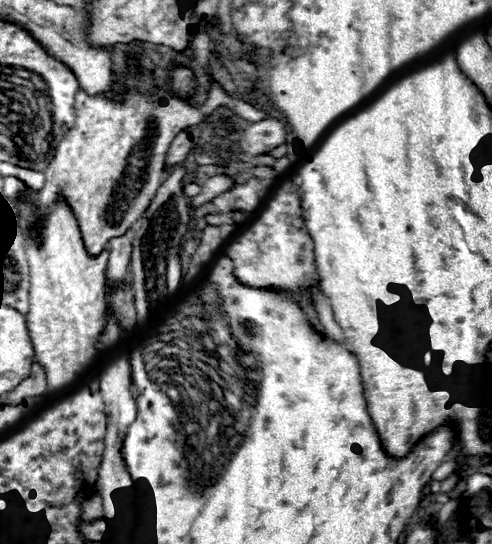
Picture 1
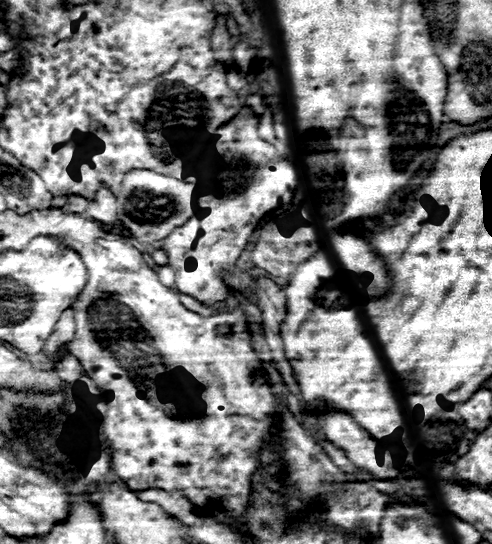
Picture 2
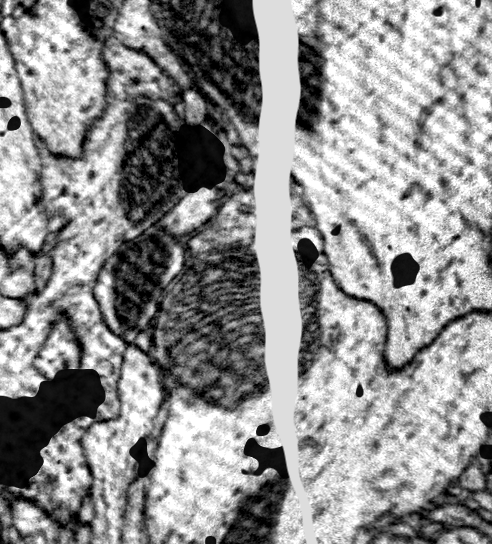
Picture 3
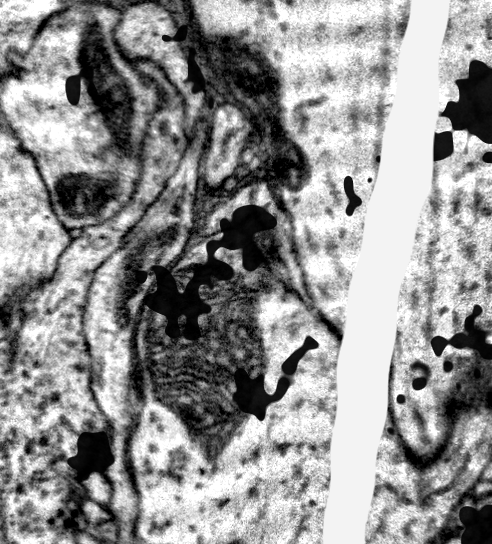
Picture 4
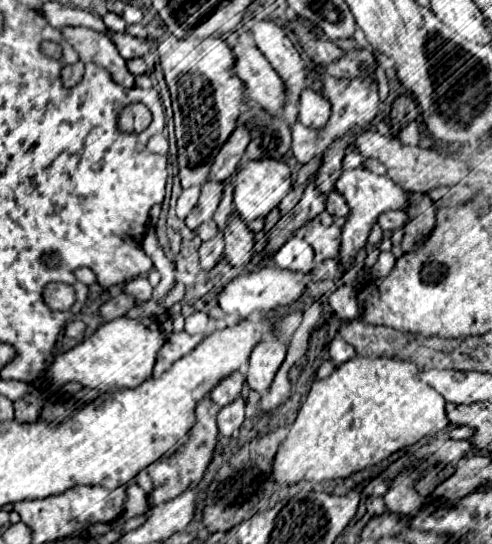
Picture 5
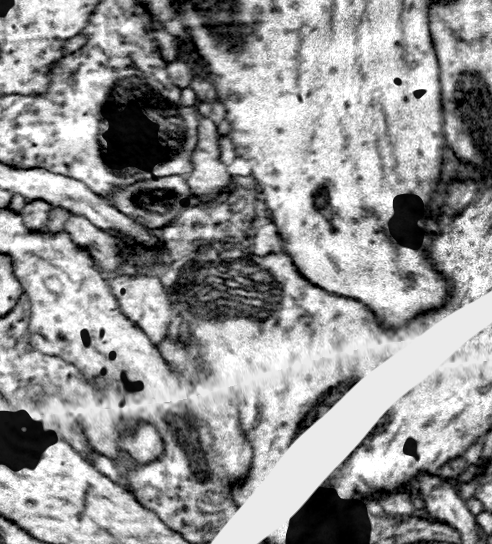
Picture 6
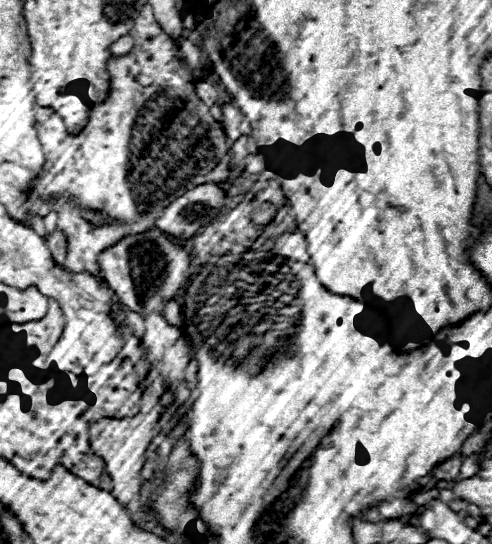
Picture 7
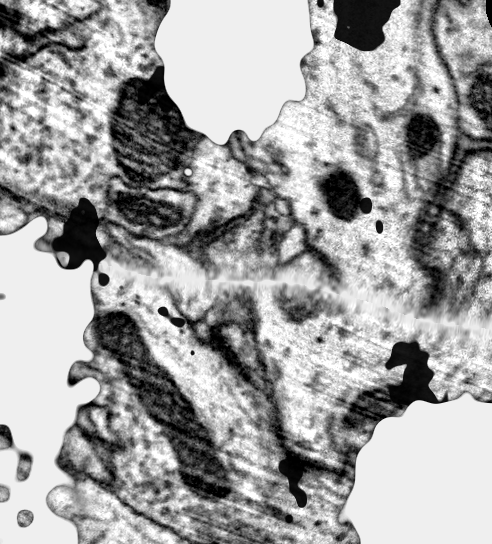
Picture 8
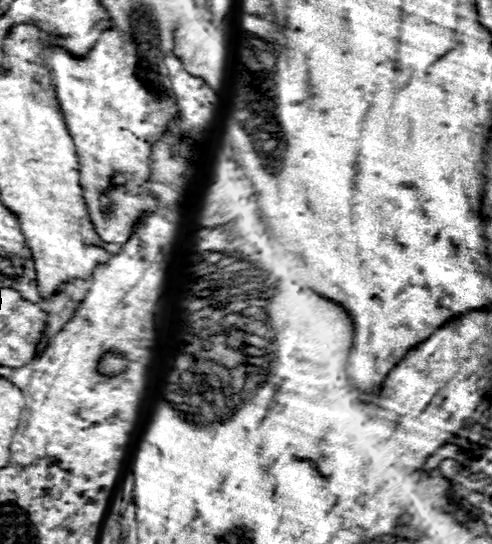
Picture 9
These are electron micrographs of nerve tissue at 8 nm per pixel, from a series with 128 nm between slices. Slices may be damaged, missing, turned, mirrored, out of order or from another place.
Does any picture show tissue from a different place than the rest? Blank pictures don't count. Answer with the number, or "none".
5

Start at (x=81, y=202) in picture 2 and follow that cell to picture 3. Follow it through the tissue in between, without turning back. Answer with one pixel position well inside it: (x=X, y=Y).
(x=44, y=264)

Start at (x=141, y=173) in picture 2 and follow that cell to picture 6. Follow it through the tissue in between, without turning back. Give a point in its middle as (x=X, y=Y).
(x=152, y=204)

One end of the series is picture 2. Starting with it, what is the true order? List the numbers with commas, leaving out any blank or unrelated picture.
2, 8, 6, 7, 3, 9, 4, 1

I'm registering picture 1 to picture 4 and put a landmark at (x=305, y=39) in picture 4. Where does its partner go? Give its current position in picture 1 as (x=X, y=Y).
(x=333, y=54)

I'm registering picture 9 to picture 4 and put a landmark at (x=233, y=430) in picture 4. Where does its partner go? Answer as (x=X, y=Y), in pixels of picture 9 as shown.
(x=223, y=439)

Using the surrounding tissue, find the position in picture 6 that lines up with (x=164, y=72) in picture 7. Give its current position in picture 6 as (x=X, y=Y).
(x=135, y=65)

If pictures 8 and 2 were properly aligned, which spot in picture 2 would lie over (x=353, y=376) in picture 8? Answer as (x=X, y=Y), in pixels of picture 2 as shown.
(x=367, y=369)

